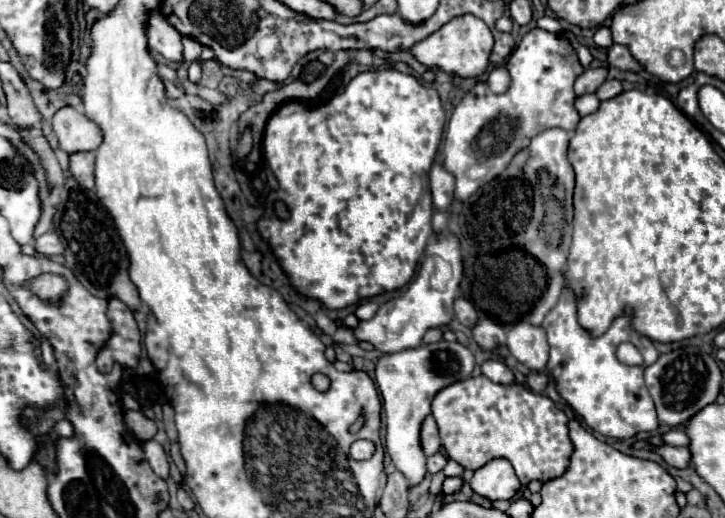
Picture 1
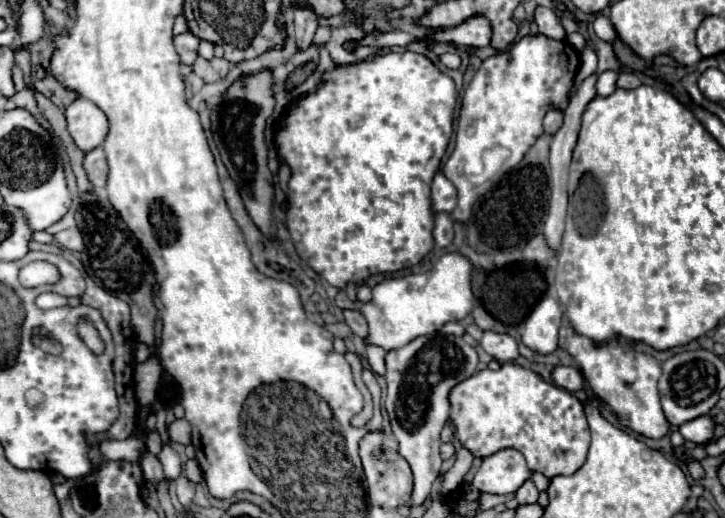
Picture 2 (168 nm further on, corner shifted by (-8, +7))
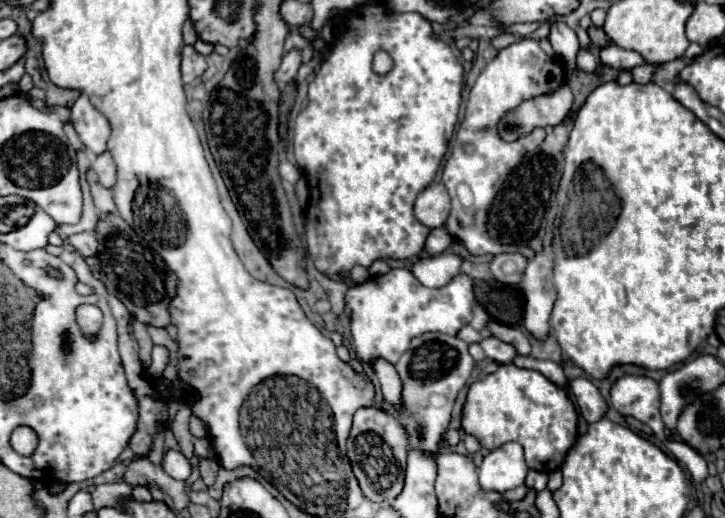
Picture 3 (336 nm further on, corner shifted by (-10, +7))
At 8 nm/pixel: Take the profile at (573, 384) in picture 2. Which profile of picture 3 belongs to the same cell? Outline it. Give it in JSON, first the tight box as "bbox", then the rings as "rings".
{"bbox":[570,378,608,422],"rings":[[[576,378],[570,382],[570,388],[578,400],[580,414],[586,422],[598,422],[606,416],[608,404],[598,392],[598,388],[588,378]]]}

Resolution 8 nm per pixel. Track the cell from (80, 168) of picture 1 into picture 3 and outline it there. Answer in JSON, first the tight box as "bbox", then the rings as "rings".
{"bbox":[92,152,116,188],"rings":[[[104,152],[100,154],[94,164],[92,164],[92,170],[98,174],[100,178],[100,184],[106,186],[106,188],[112,188],[116,184],[116,164],[110,156],[110,152]]]}

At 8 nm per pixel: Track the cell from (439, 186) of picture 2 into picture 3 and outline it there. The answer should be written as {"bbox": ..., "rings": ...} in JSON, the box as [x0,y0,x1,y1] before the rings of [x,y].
{"bbox":[414,184,450,228],"rings":[[[430,184],[424,188],[414,202],[414,216],[420,224],[432,228],[440,228],[446,224],[450,214],[450,196],[442,184]]]}

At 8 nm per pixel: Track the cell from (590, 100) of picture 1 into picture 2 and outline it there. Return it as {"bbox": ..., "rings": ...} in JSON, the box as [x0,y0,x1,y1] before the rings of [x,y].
{"bbox":[596,72,618,96],"rings":[[[602,72],[598,76],[598,82],[596,82],[596,92],[598,96],[610,96],[614,90],[616,90],[616,78],[618,74],[616,72]]]}

